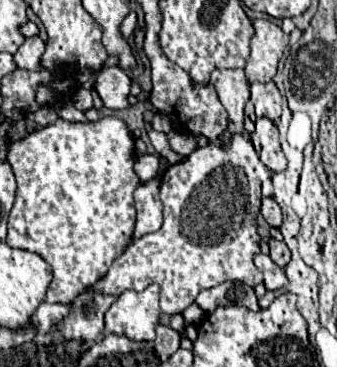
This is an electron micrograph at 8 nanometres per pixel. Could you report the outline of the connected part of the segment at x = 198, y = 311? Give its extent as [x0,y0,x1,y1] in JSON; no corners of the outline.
[181,303,203,325]

